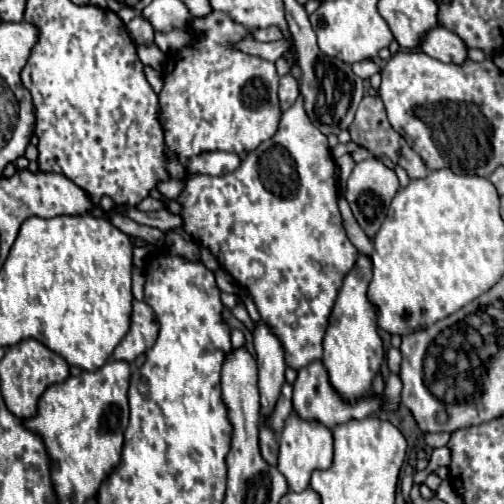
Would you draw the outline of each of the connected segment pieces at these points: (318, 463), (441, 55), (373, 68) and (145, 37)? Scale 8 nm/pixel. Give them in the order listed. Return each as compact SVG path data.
M292 413L284 429L278 437L280 453L278 453L278 471L286 477L290 491L300 493L310 485L310 475L316 469L328 469L332 463L332 431L316 421L304 421L296 413Z
M434 27L430 31L426 31L426 35L420 41L420 49L444 63L462 63L466 59L466 45L462 43L462 39L458 39L458 35L442 29L442 27Z
M360 61L360 63L354 63L352 69L354 69L354 73L356 73L358 77L362 77L362 79L368 79L368 77L372 77L374 73L380 71L380 67L378 67L374 61Z
M142 17L132 19L126 25L126 29L130 31L130 39L134 39L136 45L152 45L152 41L154 41L154 29Z

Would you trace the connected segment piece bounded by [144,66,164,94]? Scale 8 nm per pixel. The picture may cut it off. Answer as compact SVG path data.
M145 66L144 72L154 92L156 94L159 94L160 91L162 90L163 83L164 83L162 75L158 71L151 68L150 66Z

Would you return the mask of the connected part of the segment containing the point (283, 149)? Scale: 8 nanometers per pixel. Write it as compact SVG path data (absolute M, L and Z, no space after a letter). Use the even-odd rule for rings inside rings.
M298 95L294 107L282 113L278 131L266 143L246 153L236 171L220 177L188 175L176 199L180 203L182 229L198 239L202 247L210 249L220 265L232 275L234 283L250 293L262 321L268 325L270 333L278 337L286 365L292 369L302 369L314 359L322 359L322 337L338 289L358 259L358 251L346 237L336 205L338 189L334 183L334 169L336 165L326 135L310 123L302 95Z

